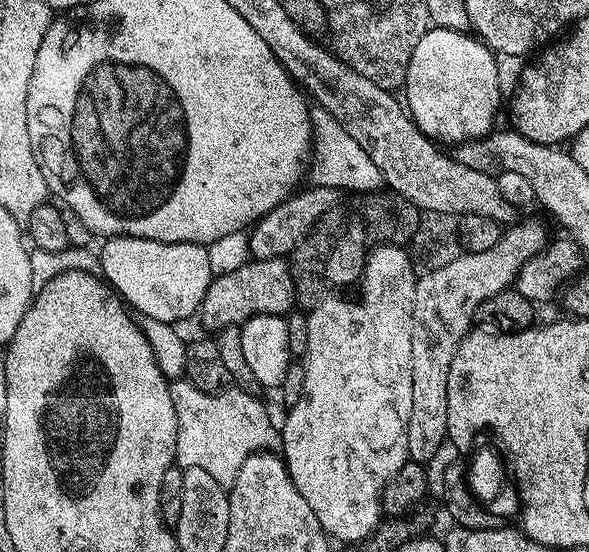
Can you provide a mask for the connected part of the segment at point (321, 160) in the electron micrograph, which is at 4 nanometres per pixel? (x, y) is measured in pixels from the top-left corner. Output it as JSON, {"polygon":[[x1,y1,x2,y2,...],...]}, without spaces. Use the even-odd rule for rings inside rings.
{"polygon":[[320,109,312,112,313,145,311,155,313,164,309,169,309,179,314,186,327,187,336,191,350,191,353,193,368,193,380,190,384,186,384,179,379,167,371,161,365,147,359,145,345,126,334,115]]}

